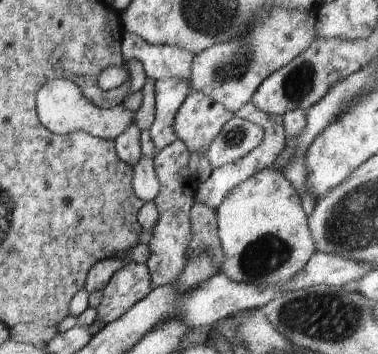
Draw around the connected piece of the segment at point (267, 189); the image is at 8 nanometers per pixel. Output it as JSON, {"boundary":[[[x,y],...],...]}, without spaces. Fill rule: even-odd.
{"boundary":[[[274,166],[259,170],[235,186],[216,213],[217,234],[223,250],[221,273],[233,282],[285,286],[316,252],[301,199]]]}

